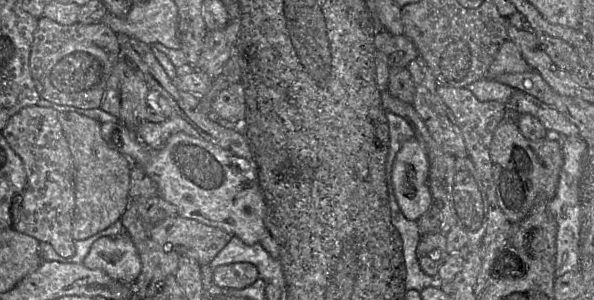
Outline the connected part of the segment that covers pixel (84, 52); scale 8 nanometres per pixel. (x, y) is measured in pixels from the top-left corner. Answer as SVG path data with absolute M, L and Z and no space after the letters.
M40 17L31 46L29 65L36 89L43 100L83 110L98 109L113 68L121 60L120 53L119 36L105 23L63 25L47 17Z

